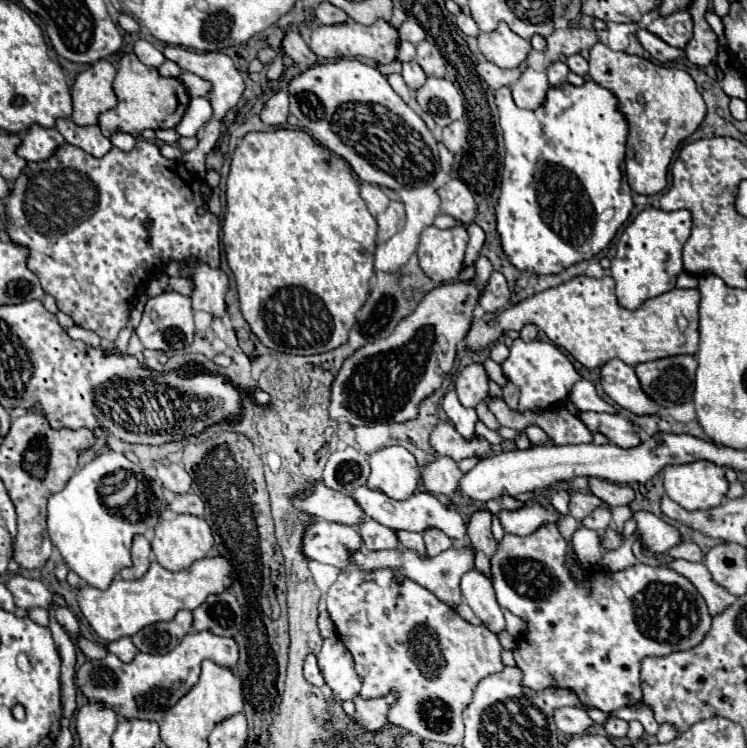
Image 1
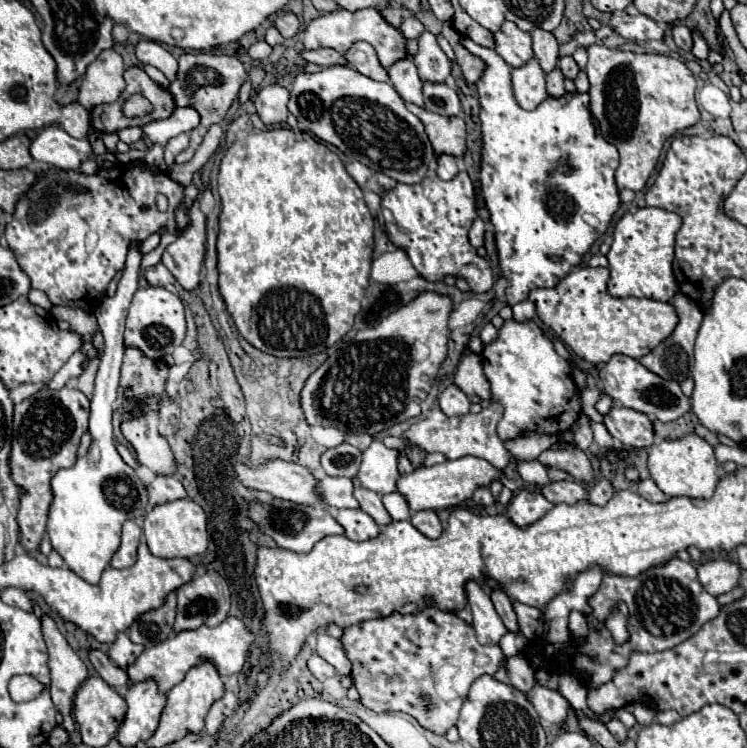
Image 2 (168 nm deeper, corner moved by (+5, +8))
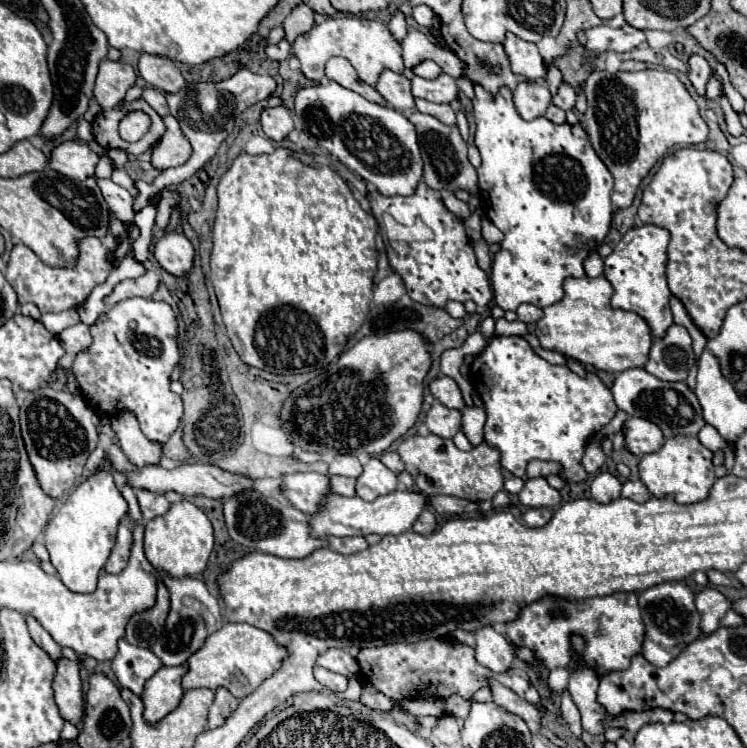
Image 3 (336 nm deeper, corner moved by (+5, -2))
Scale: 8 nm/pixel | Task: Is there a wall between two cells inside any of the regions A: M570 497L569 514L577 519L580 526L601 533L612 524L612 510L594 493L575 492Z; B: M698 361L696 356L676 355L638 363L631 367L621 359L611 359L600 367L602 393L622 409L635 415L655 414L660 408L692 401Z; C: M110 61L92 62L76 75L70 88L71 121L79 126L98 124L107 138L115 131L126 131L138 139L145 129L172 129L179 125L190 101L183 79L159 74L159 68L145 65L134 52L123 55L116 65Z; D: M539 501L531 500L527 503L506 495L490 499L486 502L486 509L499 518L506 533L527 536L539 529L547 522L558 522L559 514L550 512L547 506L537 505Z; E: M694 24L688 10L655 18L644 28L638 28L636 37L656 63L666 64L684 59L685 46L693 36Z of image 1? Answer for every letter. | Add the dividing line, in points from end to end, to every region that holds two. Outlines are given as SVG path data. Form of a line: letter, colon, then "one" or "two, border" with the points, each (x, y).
A: two, border (608, 507), (594, 508), (579, 523)
B: two, border (634, 367), (639, 387), (660, 407)
C: two, border (116, 64), (111, 86), (115, 95), (115, 103), (97, 117), (98, 123)
D: two, border (526, 503), (521, 508), (514, 510), (500, 510), (496, 515)
E: two, border (644, 27), (669, 44), (683, 49)

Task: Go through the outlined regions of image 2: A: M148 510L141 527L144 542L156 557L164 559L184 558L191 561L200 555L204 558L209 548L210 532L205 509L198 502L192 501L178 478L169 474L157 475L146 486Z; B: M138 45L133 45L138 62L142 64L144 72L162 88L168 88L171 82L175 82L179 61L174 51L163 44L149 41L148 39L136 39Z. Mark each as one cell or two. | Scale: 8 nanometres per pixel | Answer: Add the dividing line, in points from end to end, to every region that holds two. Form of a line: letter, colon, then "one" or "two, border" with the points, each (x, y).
A: two, border (186, 497), (155, 504), (150, 507)
B: two, border (143, 66), (151, 64), (170, 82)

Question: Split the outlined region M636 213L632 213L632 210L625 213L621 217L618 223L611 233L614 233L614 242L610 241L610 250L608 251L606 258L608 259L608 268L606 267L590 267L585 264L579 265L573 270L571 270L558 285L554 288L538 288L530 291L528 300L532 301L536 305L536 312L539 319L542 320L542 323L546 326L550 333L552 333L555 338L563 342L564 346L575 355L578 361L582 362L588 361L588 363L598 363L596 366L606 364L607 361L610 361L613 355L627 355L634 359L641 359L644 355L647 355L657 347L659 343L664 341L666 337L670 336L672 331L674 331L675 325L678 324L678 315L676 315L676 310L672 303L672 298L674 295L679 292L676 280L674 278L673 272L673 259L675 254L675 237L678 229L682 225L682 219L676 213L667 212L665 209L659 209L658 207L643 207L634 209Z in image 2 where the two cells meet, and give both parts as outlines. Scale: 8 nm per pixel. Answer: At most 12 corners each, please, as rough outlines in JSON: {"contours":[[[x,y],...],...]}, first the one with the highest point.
{"contours":[[[625,213],[608,294],[672,302],[676,213]],[[585,264],[530,291],[578,361],[641,359],[674,331],[672,302],[608,294]]]}

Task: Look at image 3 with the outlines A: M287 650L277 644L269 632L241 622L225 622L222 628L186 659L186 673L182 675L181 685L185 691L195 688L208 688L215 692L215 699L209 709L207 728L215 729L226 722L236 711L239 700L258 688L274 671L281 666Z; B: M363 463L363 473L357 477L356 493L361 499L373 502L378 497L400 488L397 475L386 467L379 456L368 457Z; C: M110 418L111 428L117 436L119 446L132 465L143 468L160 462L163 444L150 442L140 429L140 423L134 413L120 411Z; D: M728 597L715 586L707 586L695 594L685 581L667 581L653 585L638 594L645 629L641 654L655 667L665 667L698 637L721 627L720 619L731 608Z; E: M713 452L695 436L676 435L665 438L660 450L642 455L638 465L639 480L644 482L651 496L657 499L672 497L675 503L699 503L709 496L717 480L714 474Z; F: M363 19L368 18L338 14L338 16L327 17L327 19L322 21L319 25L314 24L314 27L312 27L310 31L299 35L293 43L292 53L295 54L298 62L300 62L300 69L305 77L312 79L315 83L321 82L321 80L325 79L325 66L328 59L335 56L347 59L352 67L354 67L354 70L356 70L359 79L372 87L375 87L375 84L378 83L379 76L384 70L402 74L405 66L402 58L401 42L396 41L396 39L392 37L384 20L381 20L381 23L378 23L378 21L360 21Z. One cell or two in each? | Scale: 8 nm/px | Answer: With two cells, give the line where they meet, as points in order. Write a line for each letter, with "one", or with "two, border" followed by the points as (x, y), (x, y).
A: two, border (214, 691), (219, 687), (225, 687), (238, 700)
B: one
C: one
D: two, border (695, 594), (694, 606), (700, 616), (699, 627), (702, 635)
E: one
F: one

